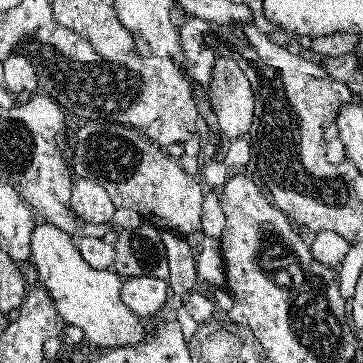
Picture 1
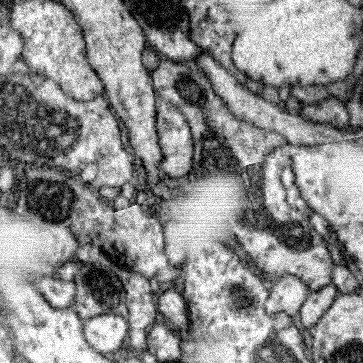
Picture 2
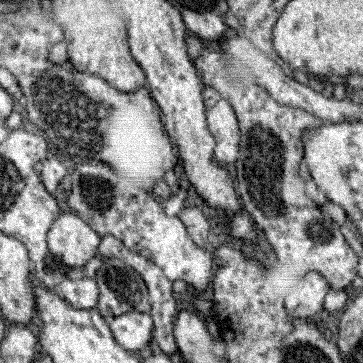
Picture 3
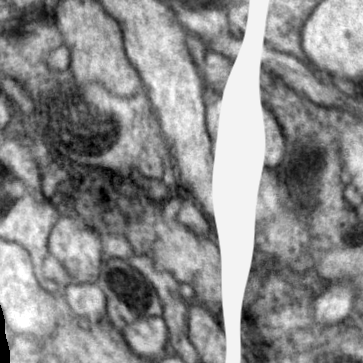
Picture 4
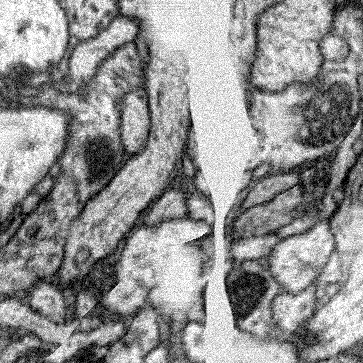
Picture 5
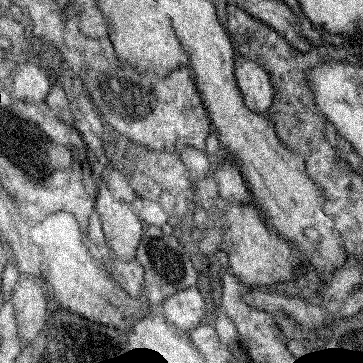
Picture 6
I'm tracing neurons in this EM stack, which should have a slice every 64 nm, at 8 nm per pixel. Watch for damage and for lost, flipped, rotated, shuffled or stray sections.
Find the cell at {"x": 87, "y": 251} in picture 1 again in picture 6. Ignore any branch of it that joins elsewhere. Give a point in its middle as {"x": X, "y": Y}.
{"x": 130, "y": 274}

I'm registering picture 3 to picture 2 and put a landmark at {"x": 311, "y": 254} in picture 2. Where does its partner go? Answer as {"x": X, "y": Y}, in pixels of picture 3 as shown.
{"x": 333, "y": 244}

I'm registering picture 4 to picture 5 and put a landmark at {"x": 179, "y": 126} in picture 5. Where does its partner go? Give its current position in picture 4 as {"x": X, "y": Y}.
{"x": 172, "y": 135}

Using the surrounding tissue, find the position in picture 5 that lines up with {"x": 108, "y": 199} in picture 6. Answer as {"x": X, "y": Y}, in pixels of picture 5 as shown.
{"x": 319, "y": 236}

